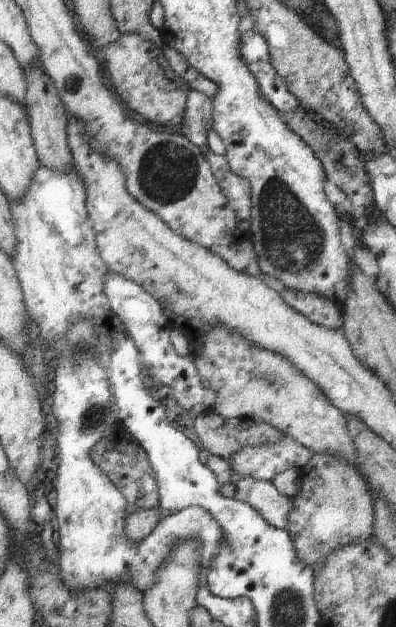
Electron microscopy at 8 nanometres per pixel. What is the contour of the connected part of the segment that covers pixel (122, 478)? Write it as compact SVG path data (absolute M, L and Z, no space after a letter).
M116 420L112 428L113 430L110 430L89 450L92 462L107 474L112 484L122 493L130 515L144 509L159 508L157 478L149 463L146 451L124 428L122 421Z

